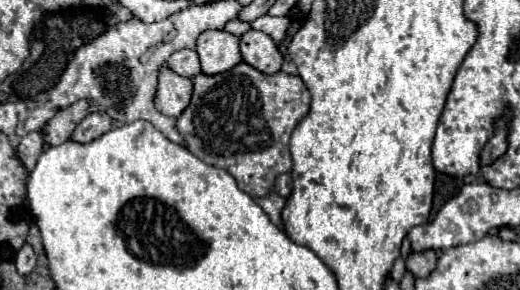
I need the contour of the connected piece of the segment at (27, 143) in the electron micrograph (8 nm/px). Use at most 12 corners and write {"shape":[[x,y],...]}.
{"shape":[[30,132],[18,146],[18,156],[32,170],[44,150],[42,132]]}

